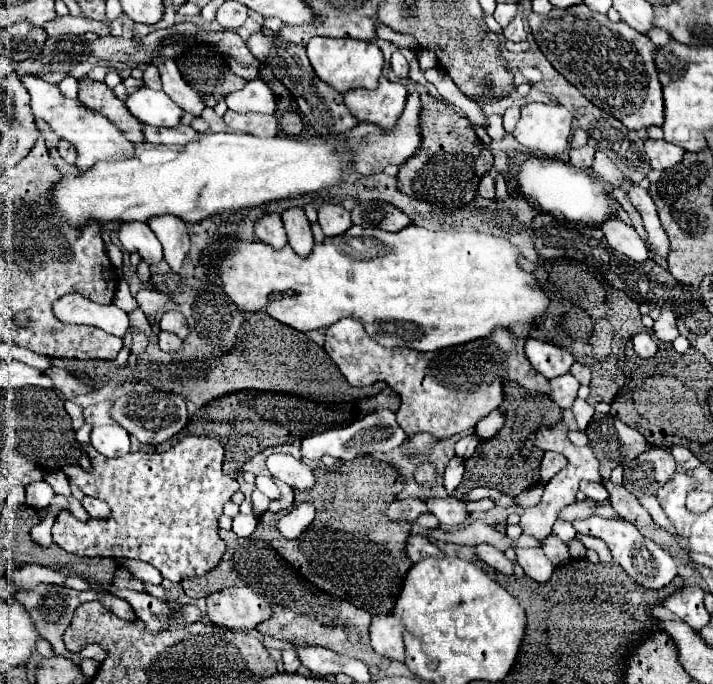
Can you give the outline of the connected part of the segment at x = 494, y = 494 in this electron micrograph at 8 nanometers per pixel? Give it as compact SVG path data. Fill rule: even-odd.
M491 490L489 498L491 498L497 506L501 506L501 508L517 506L517 504L515 504L515 496L511 496L511 494L503 494L503 492L497 492L497 490Z

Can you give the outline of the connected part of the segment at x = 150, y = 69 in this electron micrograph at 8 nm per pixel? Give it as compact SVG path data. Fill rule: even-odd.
M147 66L145 72L143 72L143 82L145 86L153 88L153 90L159 90L161 88L161 80L159 80L159 72L155 66Z

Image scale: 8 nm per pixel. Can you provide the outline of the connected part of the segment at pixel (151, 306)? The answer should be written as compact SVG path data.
M145 288L145 290L141 290L141 292L135 296L135 300L137 300L139 308L145 312L145 316L151 320L151 330L153 330L153 334L159 334L159 324L157 324L155 316L157 316L157 312L161 312L161 310L171 302L169 294L163 294L163 292L147 290L147 288Z

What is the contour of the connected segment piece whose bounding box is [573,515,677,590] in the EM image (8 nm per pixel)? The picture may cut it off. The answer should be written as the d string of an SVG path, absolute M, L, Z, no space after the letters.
M596 515L591 516L585 520L575 520L573 521L573 527L579 534L587 534L587 536L595 536L595 538L601 538L607 548L611 550L615 562L641 586L645 588L663 588L667 586L675 574L677 574L677 562L673 560L673 556L663 550L661 546L657 546L655 542L651 540L645 540L641 536L641 532L627 520L607 520L607 518L602 518Z

